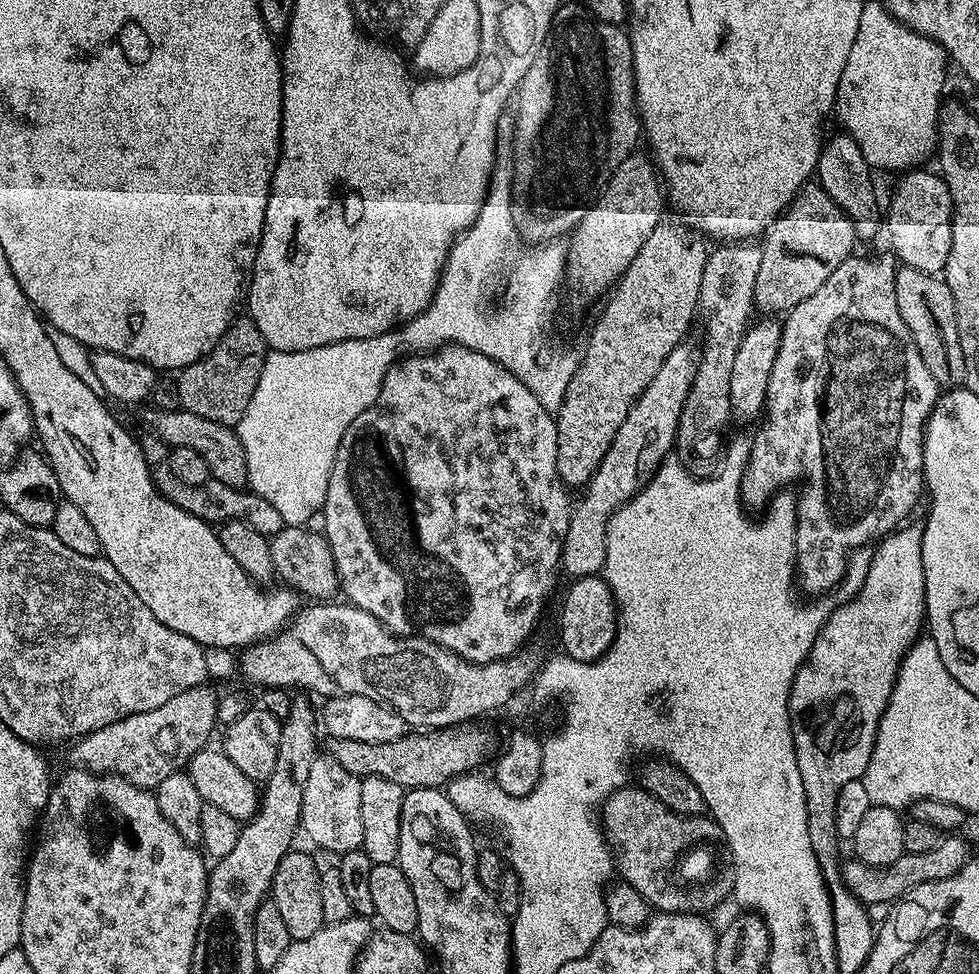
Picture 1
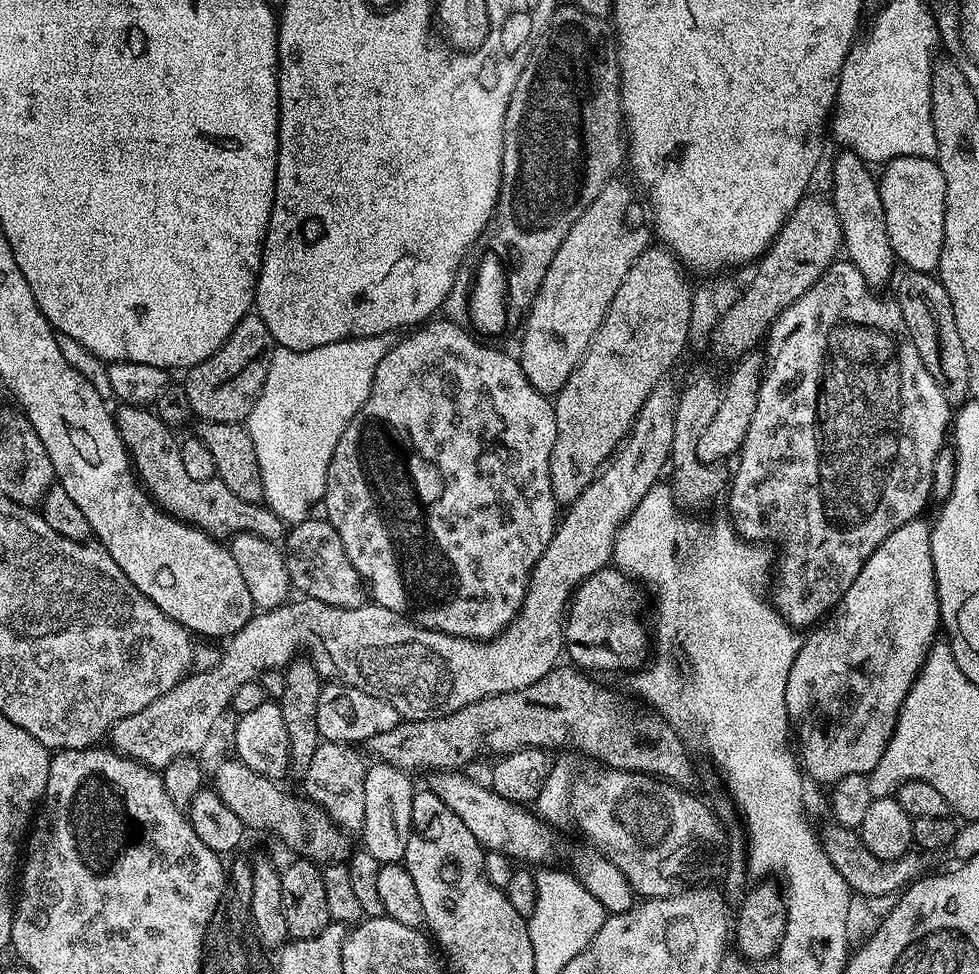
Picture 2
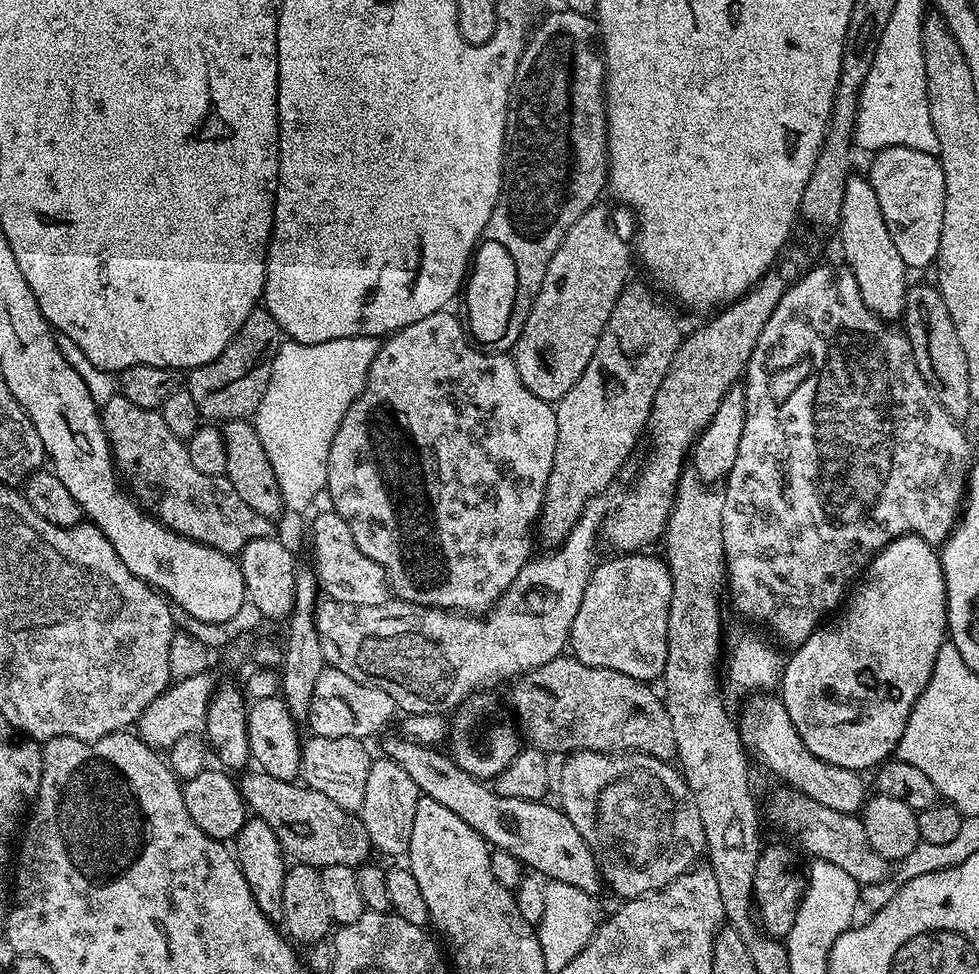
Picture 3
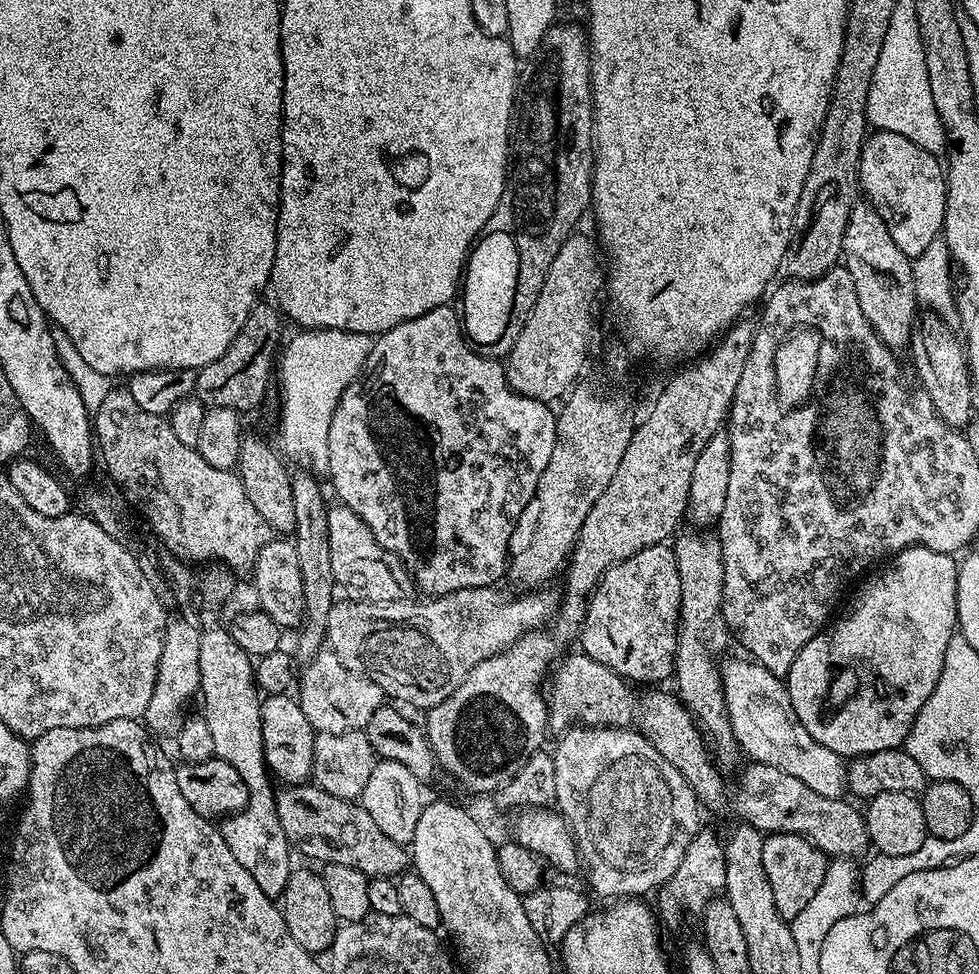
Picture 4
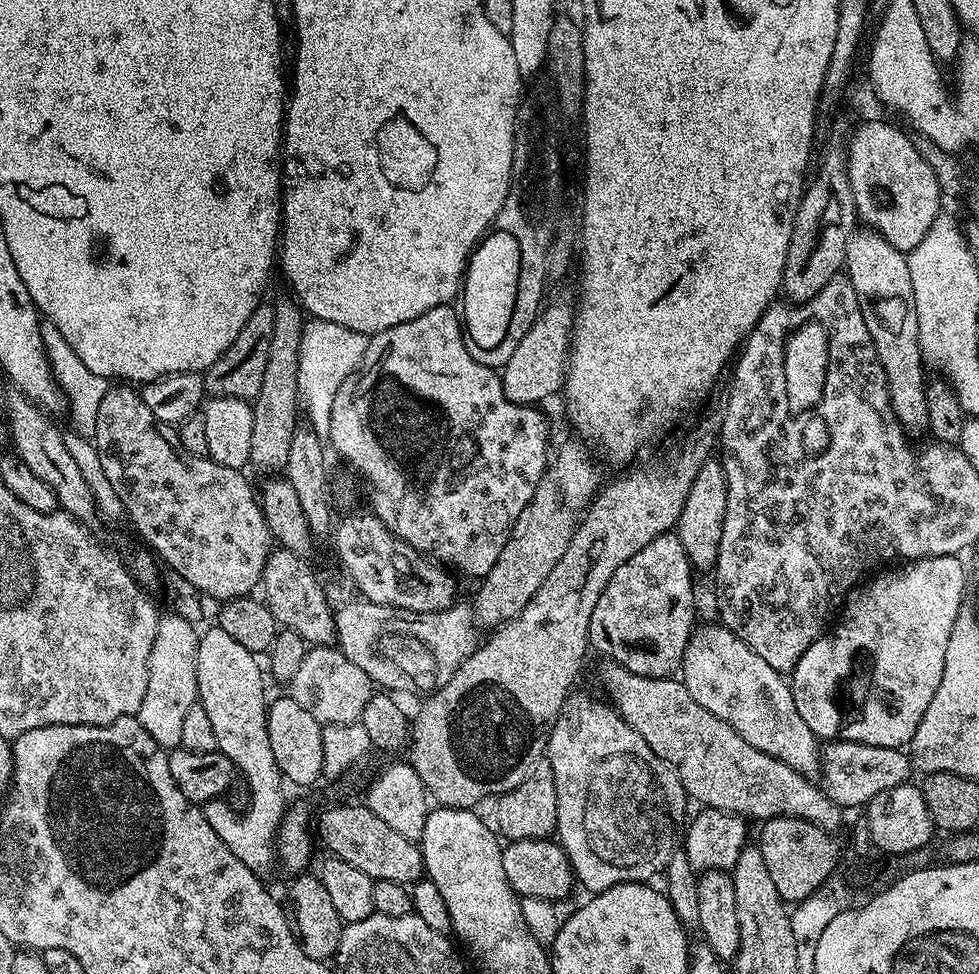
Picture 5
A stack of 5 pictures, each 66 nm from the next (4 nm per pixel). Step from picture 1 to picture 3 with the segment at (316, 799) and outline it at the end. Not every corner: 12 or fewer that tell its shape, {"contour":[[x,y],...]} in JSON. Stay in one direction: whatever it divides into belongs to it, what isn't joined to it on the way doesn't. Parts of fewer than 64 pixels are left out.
{"contour":[[309,735],[300,776],[359,813],[374,759],[354,738]]}

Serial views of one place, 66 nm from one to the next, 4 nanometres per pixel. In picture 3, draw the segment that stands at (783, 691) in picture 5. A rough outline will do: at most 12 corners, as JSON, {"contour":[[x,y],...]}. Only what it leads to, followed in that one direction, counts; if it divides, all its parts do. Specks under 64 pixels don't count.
{"contour":[[779,697],[740,720],[745,749],[830,810],[856,814],[864,776],[806,748]]}

